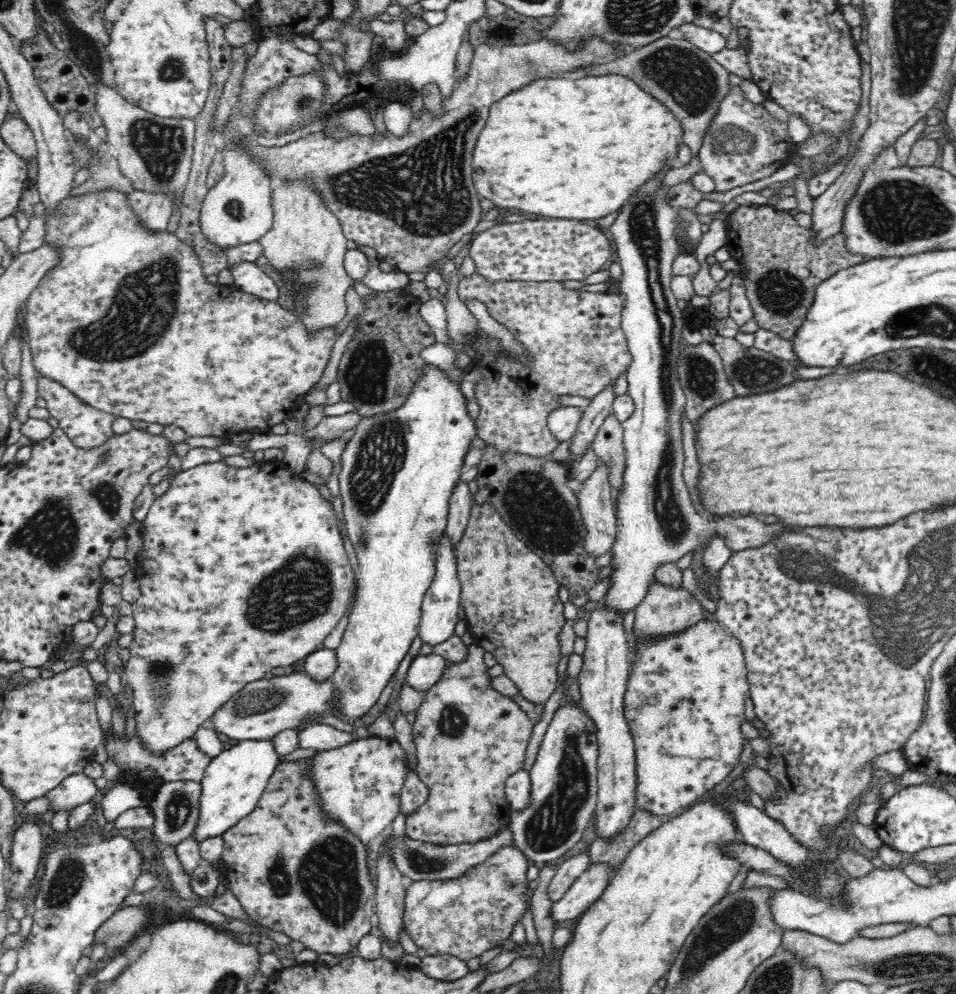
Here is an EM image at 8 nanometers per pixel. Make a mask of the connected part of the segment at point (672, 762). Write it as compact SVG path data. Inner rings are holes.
M706 617L695 626L692 626L692 628L686 629L677 635L650 639L639 644L635 661L631 665L625 692L625 717L635 742L636 804L639 808L645 808L656 816L668 816L672 812L682 810L684 806L690 806L698 796L702 796L706 790L712 790L716 784L720 784L734 770L734 766L738 764L738 758L740 758L740 752L742 752L742 745L744 744L744 736L740 731L740 722L744 722L744 718L746 718L744 715L744 700L748 698L748 695L748 679L746 679L744 653L742 653L740 641L736 637L732 637L732 634L728 633L724 626L721 626L714 618Z

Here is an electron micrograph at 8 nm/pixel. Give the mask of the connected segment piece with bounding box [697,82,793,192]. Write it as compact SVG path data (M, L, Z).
M730 83L728 94L718 102L718 108L704 132L702 147L698 152L700 168L716 185L715 190L726 192L736 186L760 180L787 163L792 140L788 137L786 123L768 115L762 105L754 105L742 97L742 89Z

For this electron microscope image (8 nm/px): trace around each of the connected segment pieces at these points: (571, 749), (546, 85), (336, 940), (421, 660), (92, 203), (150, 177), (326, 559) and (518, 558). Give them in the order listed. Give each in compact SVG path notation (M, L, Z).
M580 705L559 708L529 770L530 800L526 808L510 808L504 827L511 832L514 846L530 861L546 864L555 861L581 841L598 800L598 755L594 721Z
M600 74L596 76L584 76L568 80L568 78L544 77L531 81L526 86L522 86L507 94L490 108L490 118L480 132L480 138L476 142L474 150L474 186L476 190L498 204L500 208L518 208L528 214L540 214L540 216L550 216L556 219L570 219L583 222L592 222L596 218L602 218L610 212L616 212L625 202L638 190L644 183L650 179L655 179L660 173L667 172L670 166L677 164L677 154L680 145L683 143L683 128L681 122L673 115L673 112L664 106L660 99L650 96L638 84L626 76L616 76L616 74Z
M301 759L295 762L280 763L276 766L272 776L267 782L266 789L262 792L256 808L252 810L247 817L241 818L236 825L225 832L224 837L224 852L221 856L222 866L218 870L222 875L228 878L230 882L230 890L232 895L240 901L244 907L245 913L255 920L260 925L269 927L271 930L279 930L284 934L288 934L294 941L302 942L305 948L314 950L317 954L324 952L331 954L346 954L352 948L358 946L358 942L363 936L370 934L373 931L374 916L373 910L375 906L375 889L370 881L368 866L366 861L365 845L352 833L350 830L345 830L344 826L336 821L330 821L324 817L322 809L320 809L320 801L318 795L314 793L314 787L310 779L306 779L306 759Z
M433 652L418 655L409 667L407 684L422 692L430 690L440 678L443 678L447 669L446 661L443 656Z
M104 190L71 199L66 197L54 211L55 217L50 217L45 222L45 242L52 246L59 246L63 250L61 261L52 267L48 274L45 274L25 302L26 327L22 332L30 344L38 373L60 383L86 404L104 413L114 414L116 417L127 418L130 421L142 420L148 423L158 423L163 427L176 425L192 436L225 439L245 431L264 432L264 428L268 428L270 416L278 412L290 412L300 406L301 399L309 393L323 375L334 347L336 327L328 327L318 331L315 335L310 335L304 323L290 310L278 305L276 301L258 298L226 285L214 286L208 283L206 275L200 269L200 259L196 257L194 249L182 243L175 233L166 231L152 233L144 229L140 221L136 219L132 207L128 205L126 194L120 191Z
M102 83L95 86L96 110L107 130L105 139L111 153L118 161L119 169L128 178L134 190L172 195L172 212L180 210L181 196L191 171L191 160L195 148L195 121L193 119L167 119L150 114L147 110L128 102L116 88Z
M222 461L208 462L184 472L176 472L170 477L170 488L163 496L154 499L143 520L146 534L143 537L141 554L145 573L140 579L140 596L132 603L131 614L135 630L131 633L132 642L128 644L129 659L119 667L126 675L128 686L132 688L131 710L134 714L135 734L142 740L144 749L148 749L154 757L163 757L164 753L193 737L195 731L205 725L224 702L241 692L248 683L262 680L266 672L276 666L287 667L316 651L346 614L351 596L350 588L355 577L332 506L322 498L313 484L303 480L285 464L274 461L268 464L264 461L238 468L228 466Z
M488 503L472 506L470 520L462 540L457 544L456 555L460 602L466 611L468 630L475 644L493 654L524 699L543 708L556 689L556 664L561 659L559 636L566 624L563 603L558 597L559 584L552 569L508 528L502 516Z

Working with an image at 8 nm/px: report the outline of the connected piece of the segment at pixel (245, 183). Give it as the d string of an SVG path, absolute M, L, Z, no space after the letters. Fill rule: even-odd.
M227 143L226 148L222 148L221 154L225 175L209 189L198 216L204 237L224 252L241 244L259 241L273 225L273 181L264 173L258 161L231 148L230 144L232 143Z

